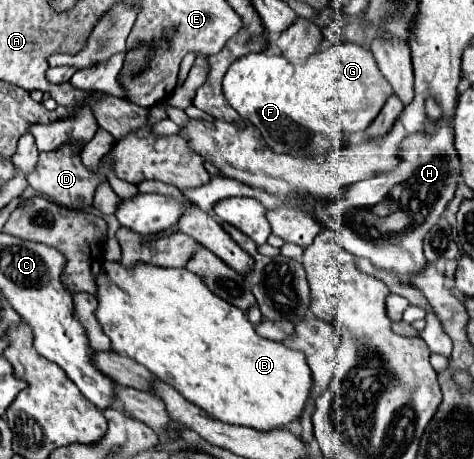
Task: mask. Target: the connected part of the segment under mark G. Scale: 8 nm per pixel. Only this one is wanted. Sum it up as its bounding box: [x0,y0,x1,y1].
[294,44,392,134]

